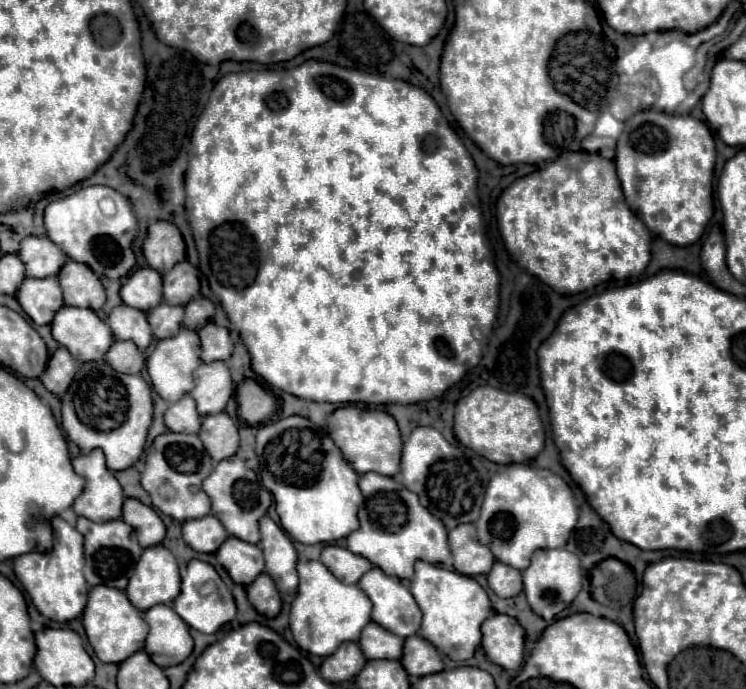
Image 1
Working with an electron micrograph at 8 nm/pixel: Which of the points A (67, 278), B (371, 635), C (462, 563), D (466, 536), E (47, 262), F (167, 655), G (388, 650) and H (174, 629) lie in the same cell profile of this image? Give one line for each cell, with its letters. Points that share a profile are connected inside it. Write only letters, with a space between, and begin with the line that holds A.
A
B G
C D
E
F H

